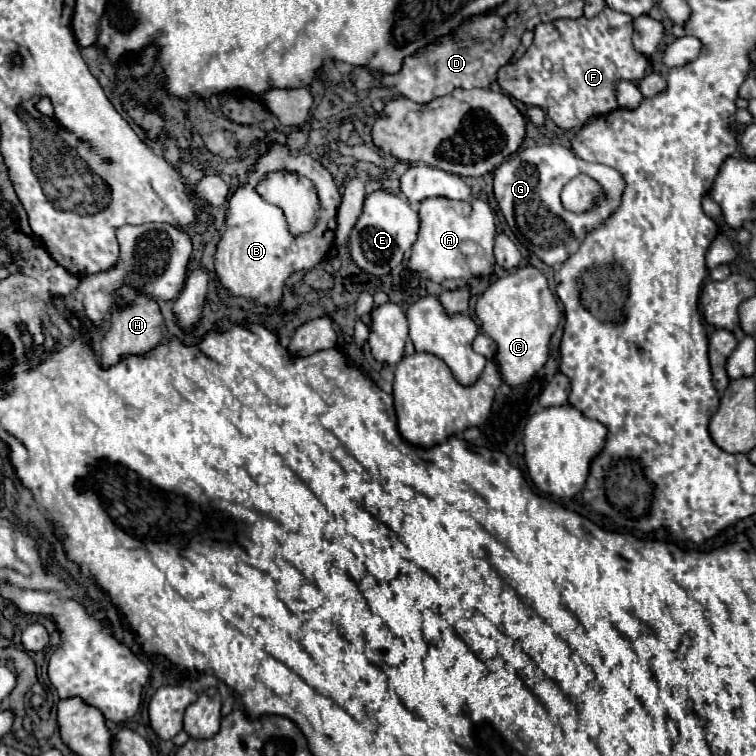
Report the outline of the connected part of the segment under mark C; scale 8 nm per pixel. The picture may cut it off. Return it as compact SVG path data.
M524 266L504 278L498 278L478 298L476 318L480 320L484 334L498 346L494 358L500 378L508 386L520 386L546 364L550 338L560 320L560 308L544 274L534 266Z

